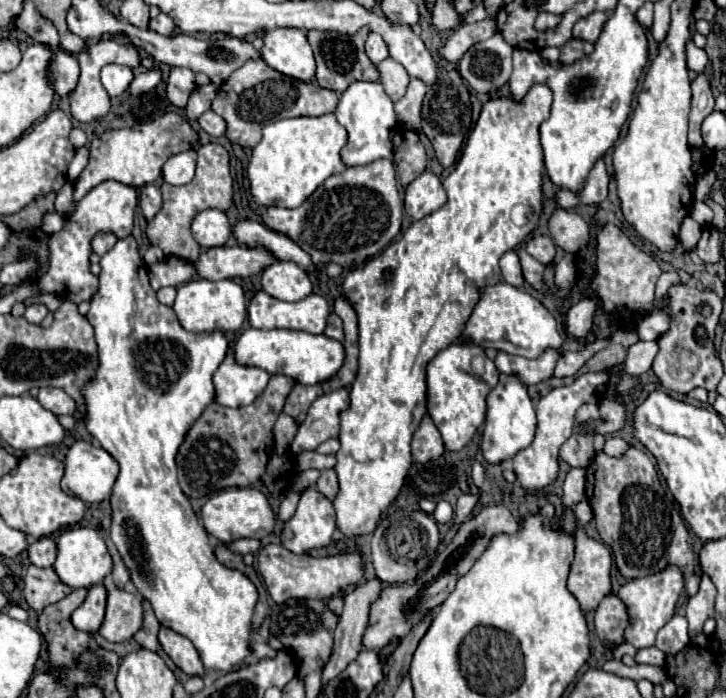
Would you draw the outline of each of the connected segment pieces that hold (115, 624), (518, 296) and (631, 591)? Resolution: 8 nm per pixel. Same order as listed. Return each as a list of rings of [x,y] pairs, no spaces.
[[[114,588],[108,594],[106,618],[98,634],[104,636],[108,642],[126,642],[132,640],[132,636],[142,628],[142,620],[142,598],[126,590]]]
[[[506,282],[490,286],[482,292],[482,298],[474,306],[472,316],[462,332],[464,342],[470,342],[472,338],[476,344],[490,344],[496,350],[504,350],[508,354],[518,354],[524,358],[538,358],[548,348],[562,350],[564,346],[564,338],[558,332],[556,320],[542,306],[542,302]]]
[[[668,564],[664,570],[656,574],[628,580],[618,592],[618,596],[626,602],[628,614],[630,614],[630,626],[626,628],[624,640],[634,644],[636,648],[652,646],[656,632],[674,616],[674,608],[682,590],[684,590],[684,576],[682,576],[682,570],[674,564]]]

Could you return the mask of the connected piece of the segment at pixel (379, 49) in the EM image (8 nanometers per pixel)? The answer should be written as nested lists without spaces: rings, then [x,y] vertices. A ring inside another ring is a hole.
[[[370,32],[368,40],[366,40],[366,54],[374,64],[388,58],[388,46],[386,46],[386,42],[384,42],[384,38],[380,34]]]

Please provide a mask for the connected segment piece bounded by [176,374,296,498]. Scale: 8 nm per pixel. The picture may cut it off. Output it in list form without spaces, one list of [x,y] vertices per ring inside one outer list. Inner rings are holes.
[[[284,374],[270,376],[266,390],[248,408],[224,408],[212,402],[188,430],[184,444],[178,450],[178,482],[188,498],[202,498],[224,488],[252,486],[266,470],[274,450],[272,426],[284,408],[284,402],[294,388],[294,378]],[[260,406],[260,414],[258,408]],[[260,416],[260,426],[258,426]]]

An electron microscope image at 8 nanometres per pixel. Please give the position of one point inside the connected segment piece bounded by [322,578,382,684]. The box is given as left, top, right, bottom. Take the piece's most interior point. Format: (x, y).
(352, 623)

